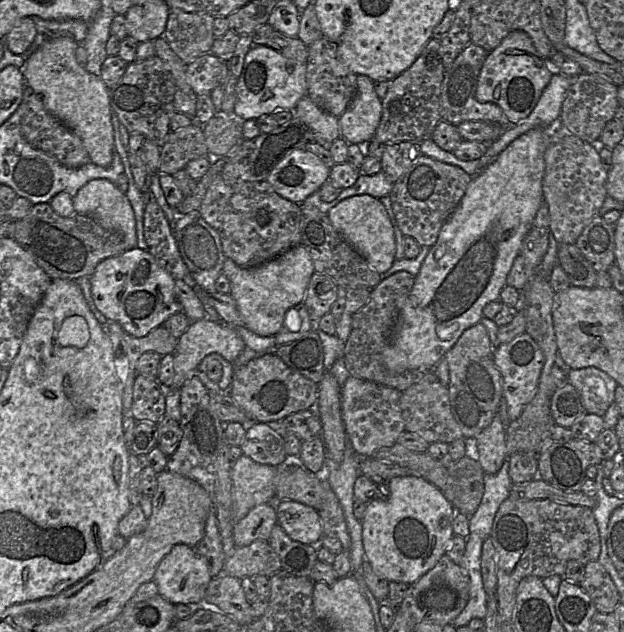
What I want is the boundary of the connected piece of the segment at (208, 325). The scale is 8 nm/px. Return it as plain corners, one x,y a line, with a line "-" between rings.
201,319
191,321
186,331
180,336
174,351
174,378
172,388
180,389
185,381
196,375
196,370
203,358
211,353
220,354
225,360
234,362
246,347
234,326
222,321

